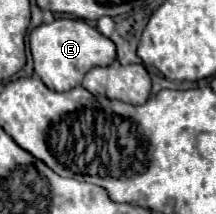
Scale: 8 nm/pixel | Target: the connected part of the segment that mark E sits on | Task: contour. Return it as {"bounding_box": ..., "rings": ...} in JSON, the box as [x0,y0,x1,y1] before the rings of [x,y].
{"bounding_box":[30,18,116,92],"rings":[[[56,18],[52,24],[40,24],[30,32],[30,52],[34,58],[34,72],[40,76],[40,80],[54,92],[66,92],[78,86],[84,78],[84,74],[94,66],[110,66],[116,60],[116,46],[110,38],[100,34],[94,26],[86,24],[84,20],[76,18]]]}

